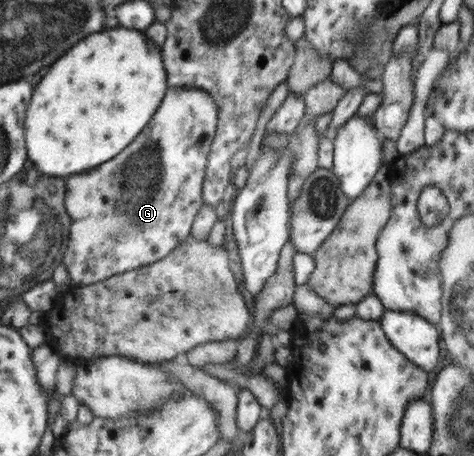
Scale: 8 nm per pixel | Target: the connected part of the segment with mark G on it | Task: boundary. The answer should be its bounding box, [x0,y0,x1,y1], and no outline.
[63,87,218,287]

